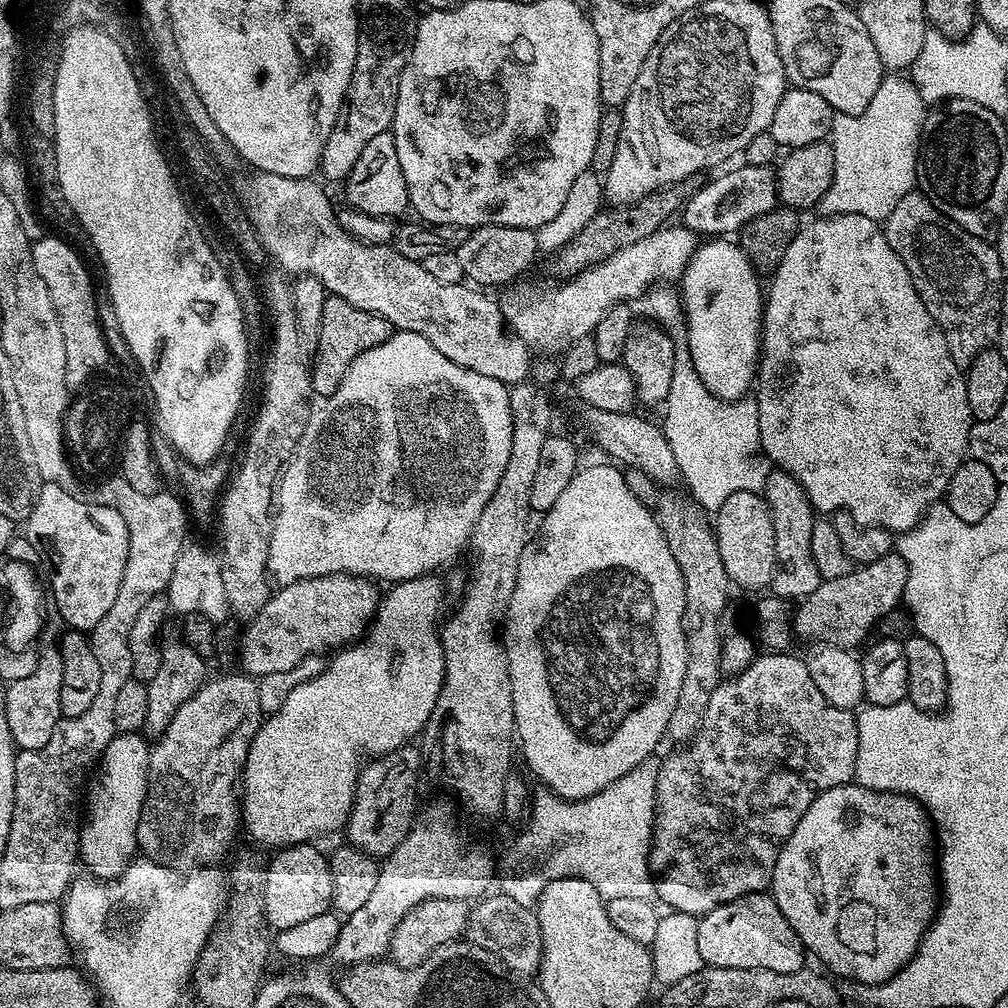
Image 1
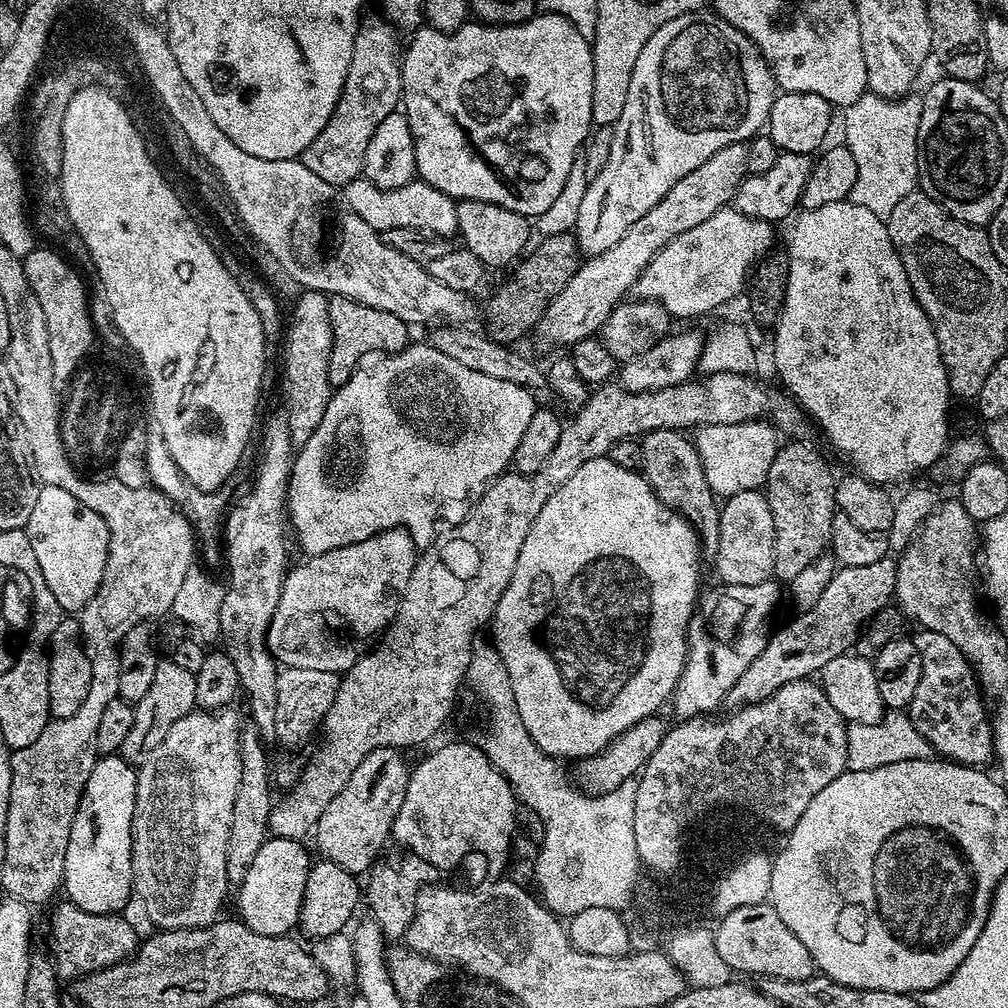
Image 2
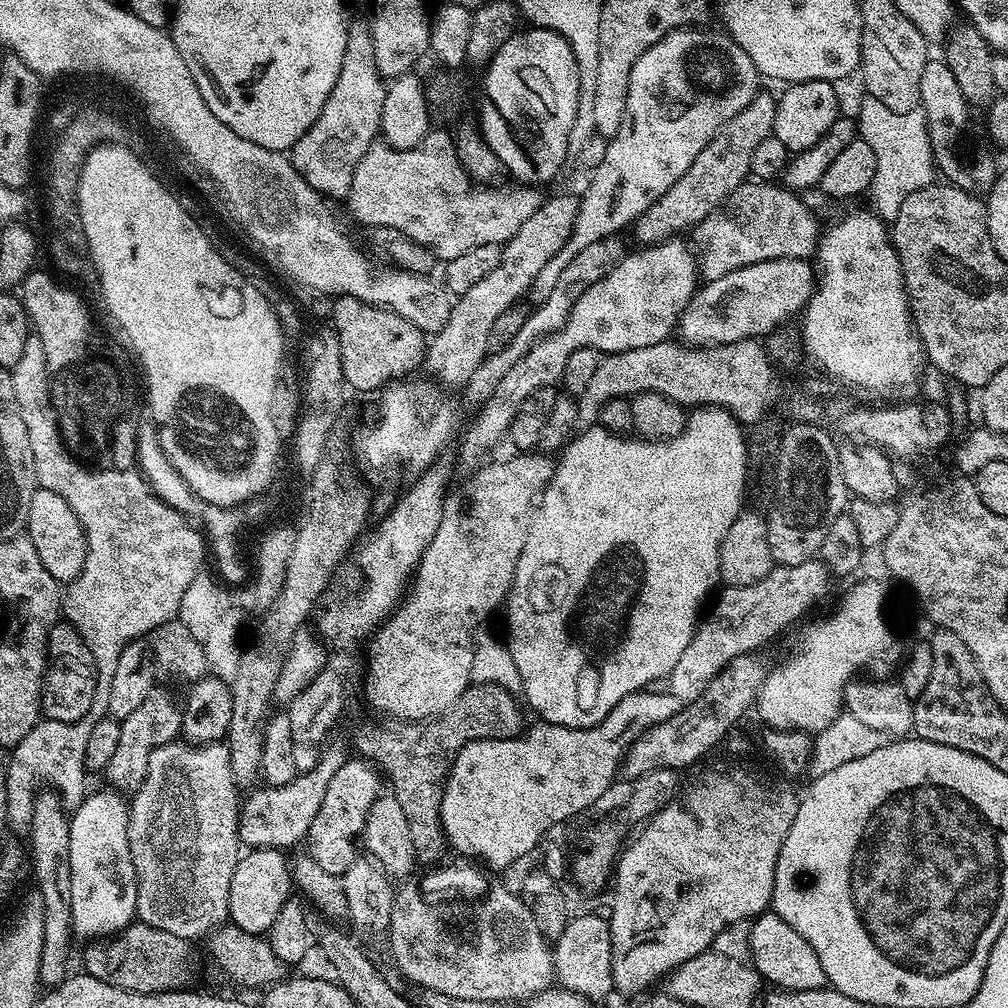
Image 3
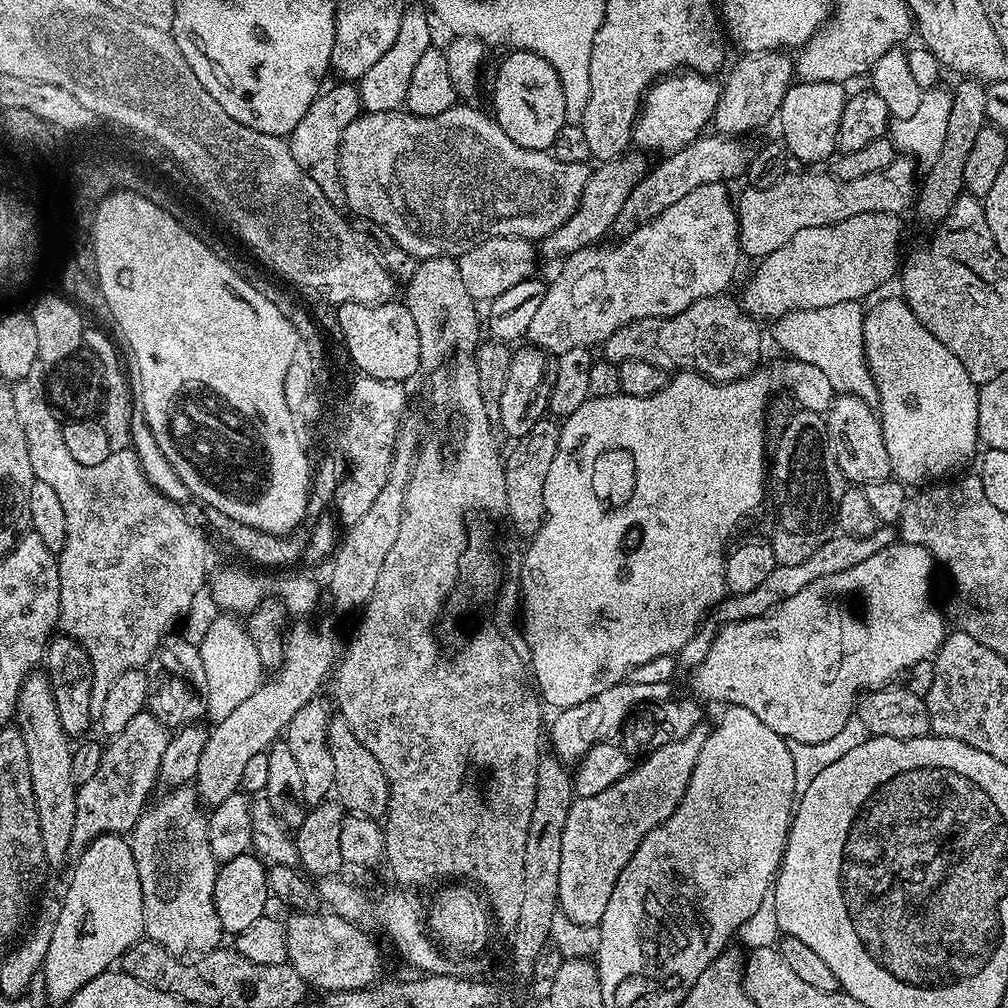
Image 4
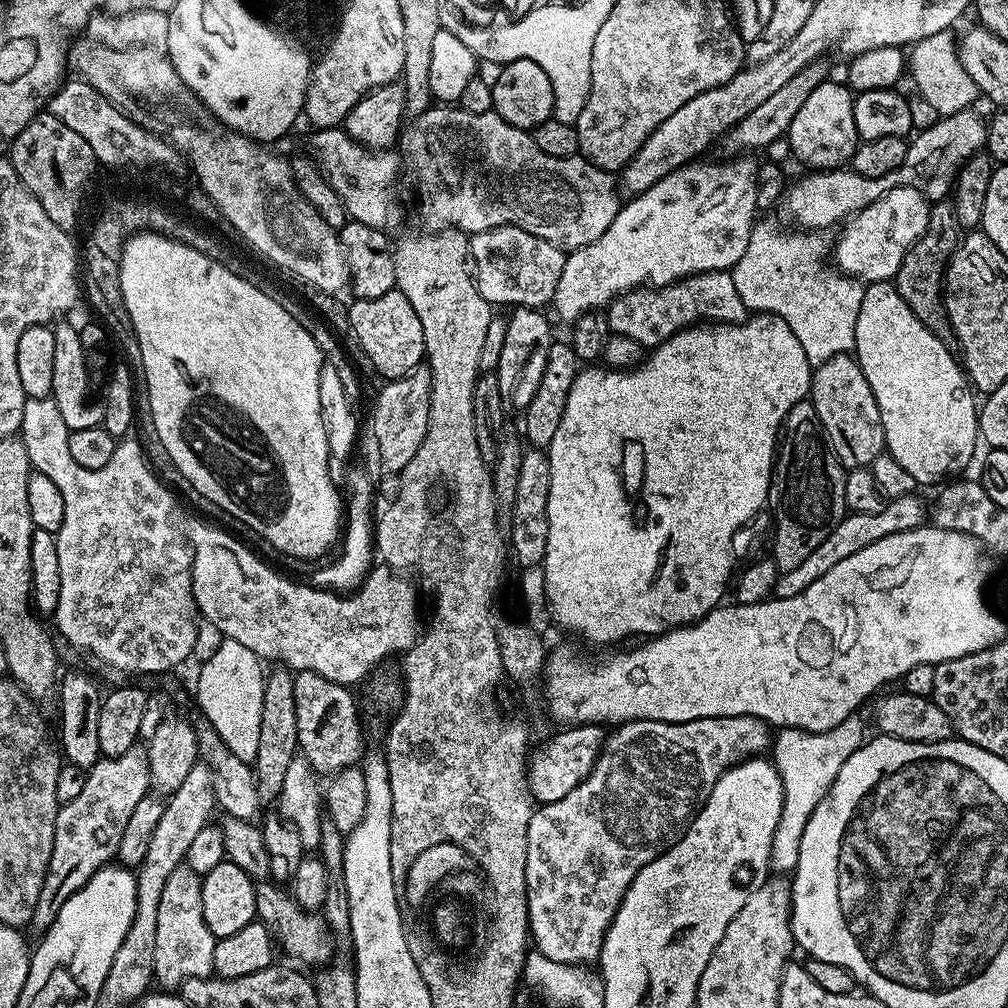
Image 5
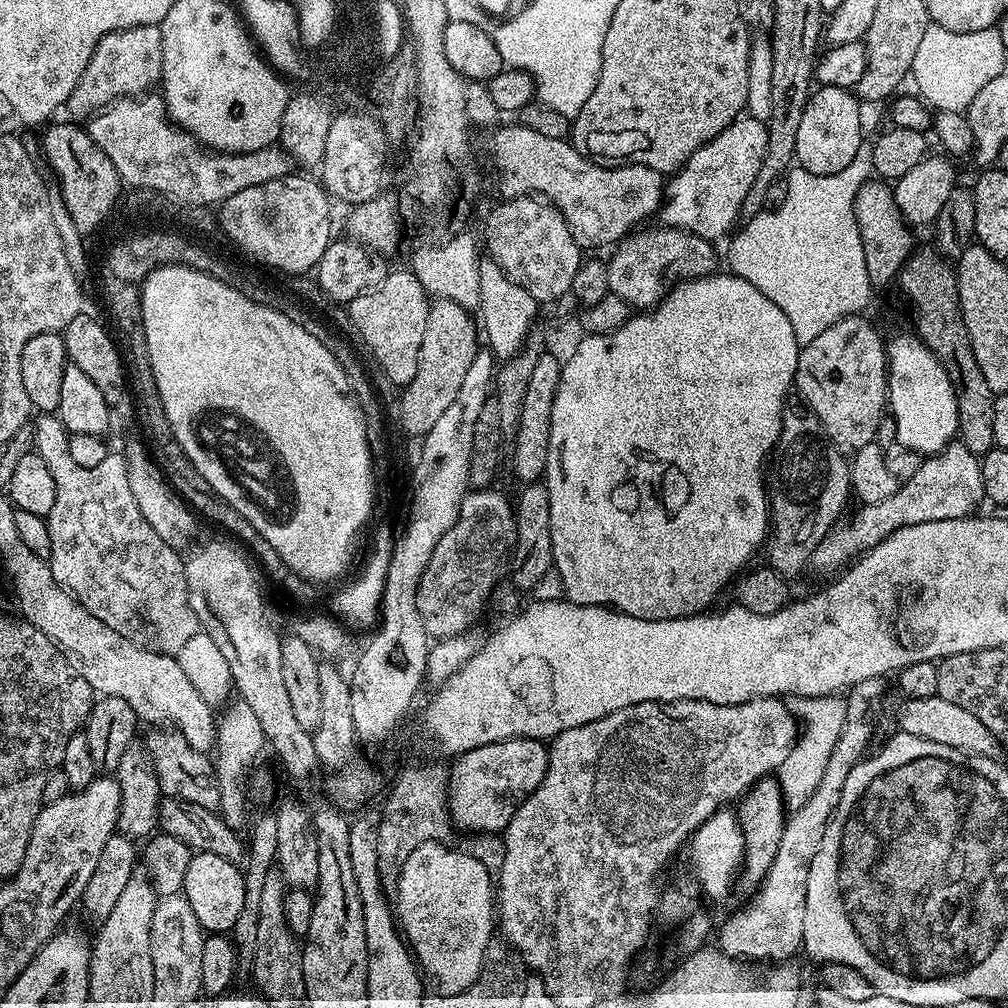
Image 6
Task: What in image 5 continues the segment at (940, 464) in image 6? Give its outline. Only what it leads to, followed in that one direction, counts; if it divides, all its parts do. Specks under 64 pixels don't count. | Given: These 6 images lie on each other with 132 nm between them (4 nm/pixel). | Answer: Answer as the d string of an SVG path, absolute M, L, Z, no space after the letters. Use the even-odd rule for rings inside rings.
M913 494L888 500L884 508L878 510L878 514L854 512L845 515L844 519L838 522L838 526L830 530L830 534L824 539L822 546L818 546L818 550L814 550L801 564L794 566L794 570L786 570L777 575L775 599L794 598L794 594L802 594L802 590L806 590L810 582L818 582L818 578L822 578L822 574L826 574L830 566L842 562L842 558L850 558L850 554L862 550L862 546L870 546L870 542L878 542L878 538L886 538L890 534L921 527L926 520L926 504L923 504L918 497L919 495Z

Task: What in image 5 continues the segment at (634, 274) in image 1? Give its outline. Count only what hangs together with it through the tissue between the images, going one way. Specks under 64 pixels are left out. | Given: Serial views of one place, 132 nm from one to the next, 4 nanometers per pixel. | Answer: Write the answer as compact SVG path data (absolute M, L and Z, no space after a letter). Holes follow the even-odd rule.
M972 108L940 116L936 123L919 129L911 137L906 158L898 170L882 178L866 178L851 170L812 170L807 173L809 176L802 177L797 184L787 185L782 208L788 211L789 218L796 223L793 225L804 230L825 230L830 224L838 224L856 215L882 194L900 186L918 189L929 201L943 201L951 193L960 167L984 148L987 133L985 117L980 117Z

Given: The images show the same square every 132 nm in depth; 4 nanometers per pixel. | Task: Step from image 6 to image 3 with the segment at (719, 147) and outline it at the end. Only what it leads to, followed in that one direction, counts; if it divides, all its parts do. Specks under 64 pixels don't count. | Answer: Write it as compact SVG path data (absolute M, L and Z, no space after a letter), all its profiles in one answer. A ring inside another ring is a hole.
M669 238L660 241L659 244L641 247L636 250L640 252L634 252L630 256L625 255L600 281L584 288L576 296L573 308L569 312L568 321L558 331L537 341L533 348L525 354L525 357L511 367L506 378L502 378L502 383L499 384L498 390L494 390L491 398L486 403L479 405L477 412L480 413L469 422L468 429L464 432L464 456L466 459L478 459L483 452L490 451L500 439L503 441L507 437L510 422L515 418L520 404L530 394L534 394L540 388L559 385L563 381L566 358L570 358L570 354L574 354L574 350L593 348L601 354L638 350L638 346L654 346L658 342L669 339L677 331L680 315L692 301L692 296L698 287L697 253L690 248L688 252L687 246L680 240L683 239Z

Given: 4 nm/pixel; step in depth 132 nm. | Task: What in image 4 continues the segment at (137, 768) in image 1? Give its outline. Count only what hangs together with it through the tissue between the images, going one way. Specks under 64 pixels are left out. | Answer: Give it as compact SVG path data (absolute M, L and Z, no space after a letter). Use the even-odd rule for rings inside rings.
M123 835L99 836L94 843L79 853L76 869L72 872L72 881L68 884L68 893L62 896L58 922L54 934L50 934L50 946L42 969L44 988L48 996L57 1002L69 1000L90 978L109 971L112 964L121 959L128 949L135 946L144 936L144 919L142 918L142 886L138 882L138 866L134 866L132 845Z

